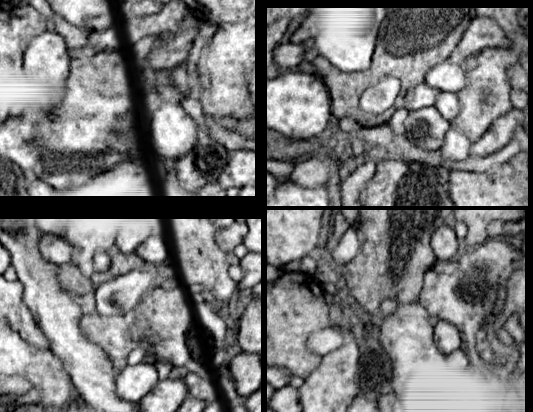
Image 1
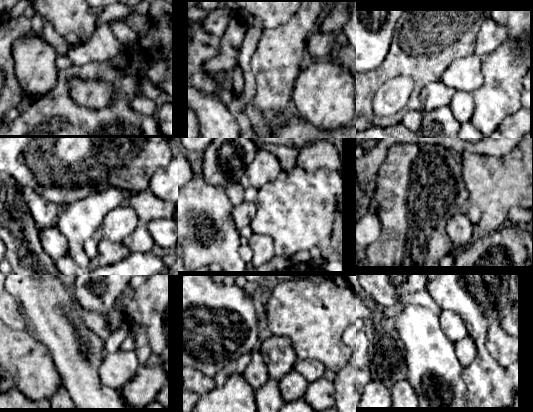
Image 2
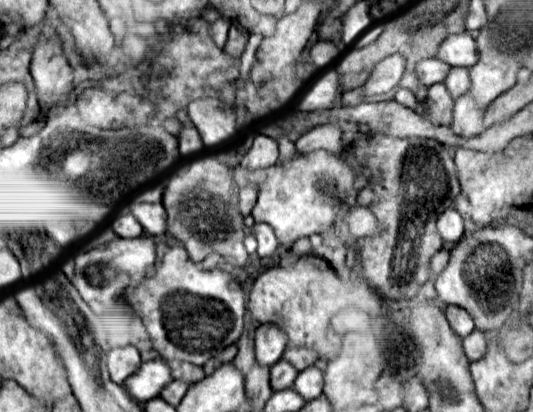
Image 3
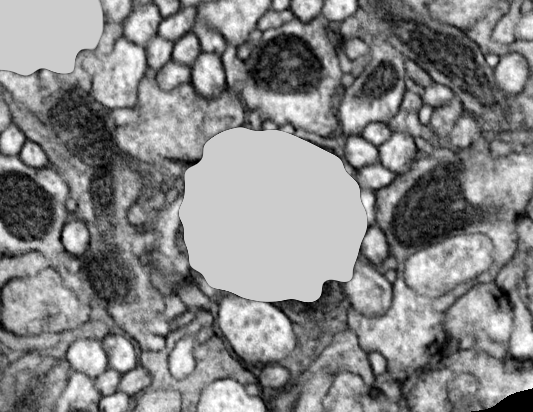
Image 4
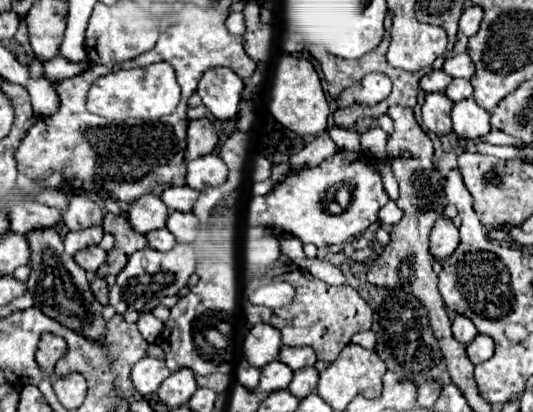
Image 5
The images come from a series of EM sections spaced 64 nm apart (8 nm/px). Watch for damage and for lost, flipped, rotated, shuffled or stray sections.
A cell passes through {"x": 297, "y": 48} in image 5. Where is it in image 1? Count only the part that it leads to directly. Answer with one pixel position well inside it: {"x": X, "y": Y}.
{"x": 288, "y": 55}

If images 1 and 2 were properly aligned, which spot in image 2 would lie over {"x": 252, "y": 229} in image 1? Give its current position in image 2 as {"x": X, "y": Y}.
{"x": 260, "y": 210}

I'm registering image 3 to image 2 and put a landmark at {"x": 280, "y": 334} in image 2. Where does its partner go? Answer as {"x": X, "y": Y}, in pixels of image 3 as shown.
{"x": 267, "y": 322}

